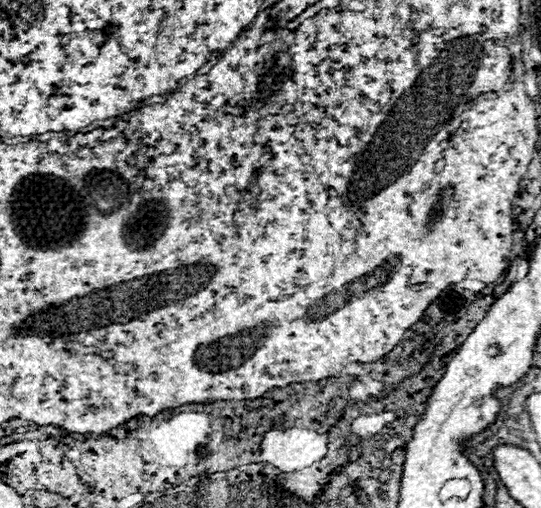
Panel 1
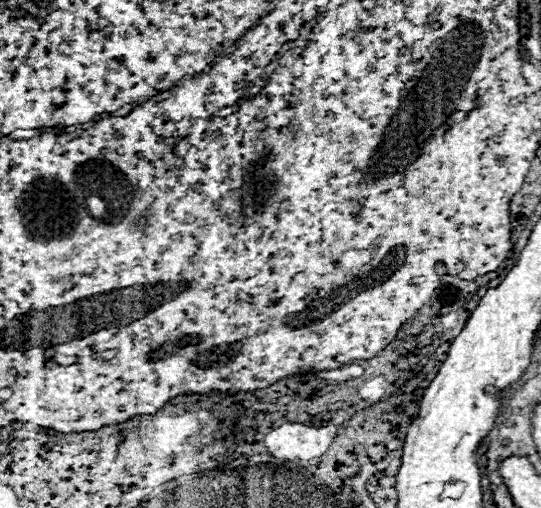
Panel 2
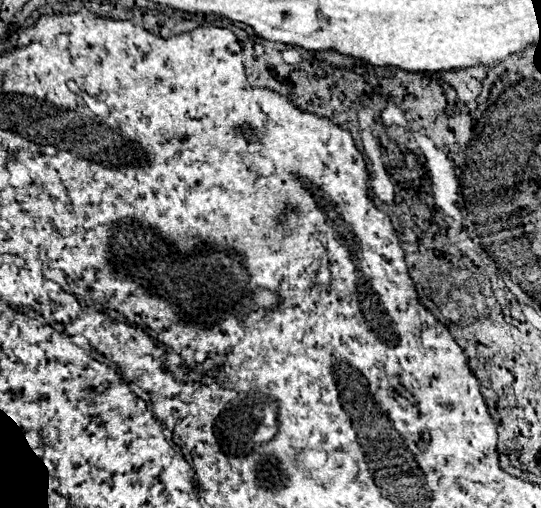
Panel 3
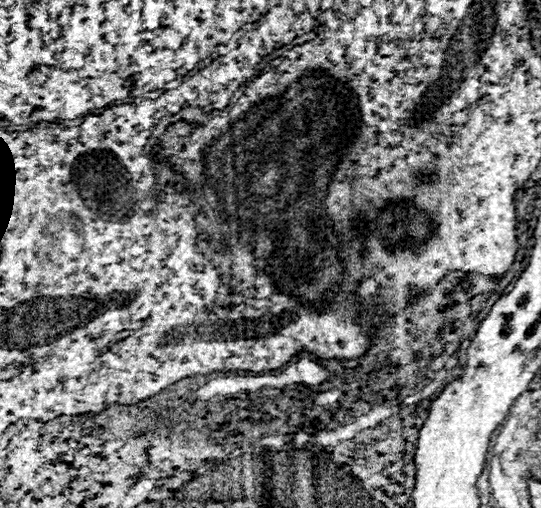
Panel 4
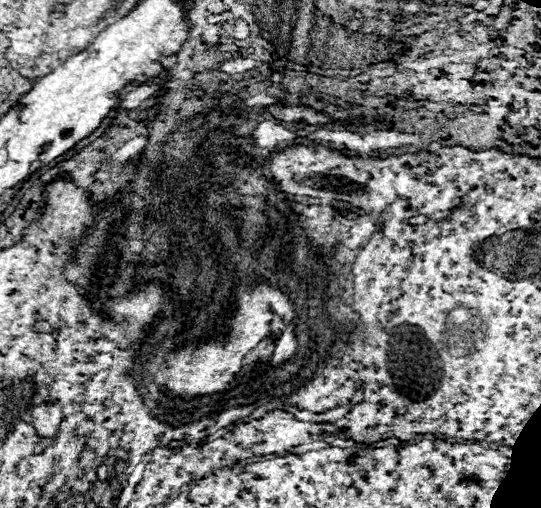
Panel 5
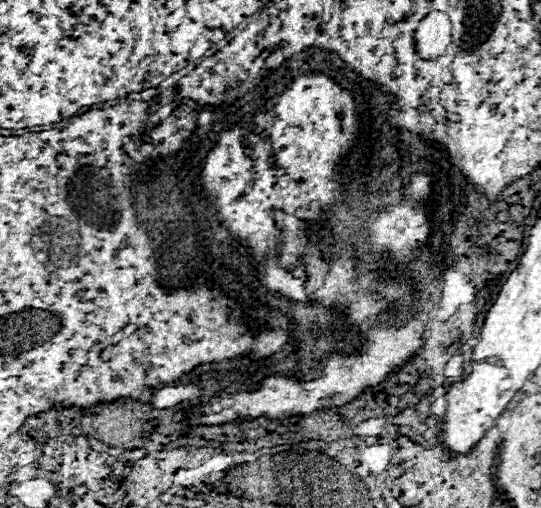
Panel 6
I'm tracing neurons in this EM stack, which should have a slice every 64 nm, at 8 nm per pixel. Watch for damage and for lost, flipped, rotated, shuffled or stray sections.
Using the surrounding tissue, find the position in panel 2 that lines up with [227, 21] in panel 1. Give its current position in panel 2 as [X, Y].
[228, 23]

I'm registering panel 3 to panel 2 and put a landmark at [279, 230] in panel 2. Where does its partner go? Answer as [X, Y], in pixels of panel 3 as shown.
[248, 252]

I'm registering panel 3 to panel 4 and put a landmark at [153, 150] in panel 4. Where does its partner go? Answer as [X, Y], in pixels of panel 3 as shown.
[206, 386]

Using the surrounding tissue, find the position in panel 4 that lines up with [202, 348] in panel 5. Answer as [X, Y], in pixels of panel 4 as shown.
[321, 135]

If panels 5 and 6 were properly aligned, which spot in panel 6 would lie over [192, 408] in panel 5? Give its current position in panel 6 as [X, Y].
[296, 81]

